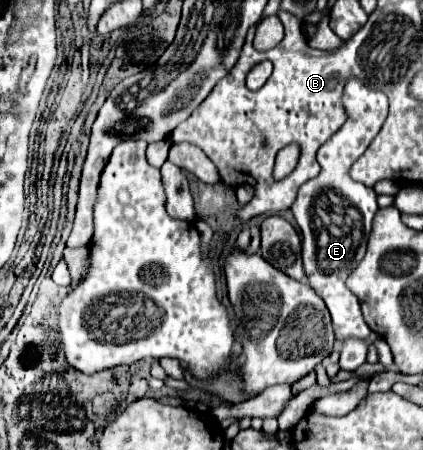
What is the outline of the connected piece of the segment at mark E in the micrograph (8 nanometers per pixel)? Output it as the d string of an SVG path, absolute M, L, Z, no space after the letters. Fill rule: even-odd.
M350 76L344 86L342 106L348 118L342 124L342 128L326 144L322 144L322 148L319 148L318 162L322 166L320 174L308 180L298 190L298 198L292 204L292 212L302 234L304 270L310 280L310 286L322 296L322 300L330 310L338 344L350 338L364 340L372 332L362 318L358 298L346 286L346 278L364 258L366 242L372 230L372 218L378 210L378 204L376 204L376 192L372 188L354 182L348 172L350 166L356 162L356 158L368 148L372 138L380 132L388 114L388 98L384 92L368 88L358 76ZM318 212L330 218L330 222L324 222L324 218ZM334 218L342 218L342 222L332 222Z

